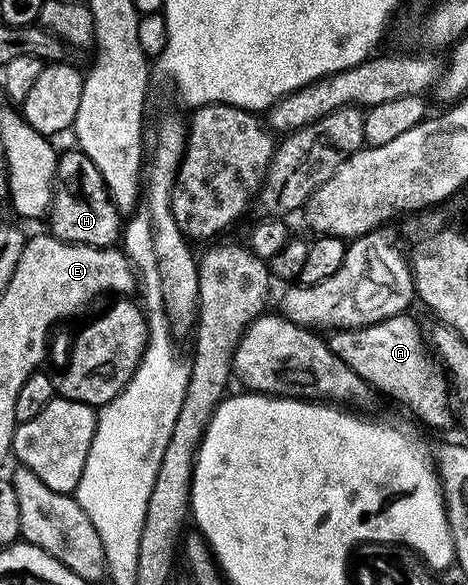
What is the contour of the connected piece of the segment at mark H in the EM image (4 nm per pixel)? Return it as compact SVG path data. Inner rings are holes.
M72 148L59 159L59 181L55 204L49 215L50 222L50 233L74 246L92 246L106 250L118 247L124 237L125 218L111 199L111 189L103 179L103 173L78 148Z

